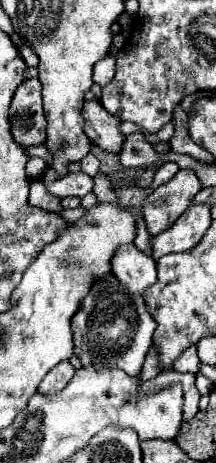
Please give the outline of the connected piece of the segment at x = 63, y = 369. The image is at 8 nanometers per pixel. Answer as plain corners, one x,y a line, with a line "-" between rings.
64,360
64,362
60,362
58,366
54,366
46,376
44,376
44,380
40,382
40,392
44,392
44,394
52,394
52,392
56,392
56,390
62,390
68,382
70,382
70,378
74,376
74,366
68,362
68,360

